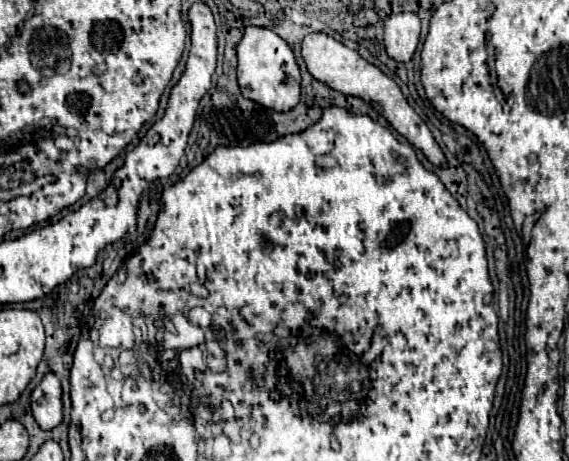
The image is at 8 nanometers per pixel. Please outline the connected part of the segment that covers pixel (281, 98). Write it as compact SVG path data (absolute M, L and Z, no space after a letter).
M247 27L237 45L237 81L245 99L273 111L291 111L299 103L301 73L291 47L271 29Z

